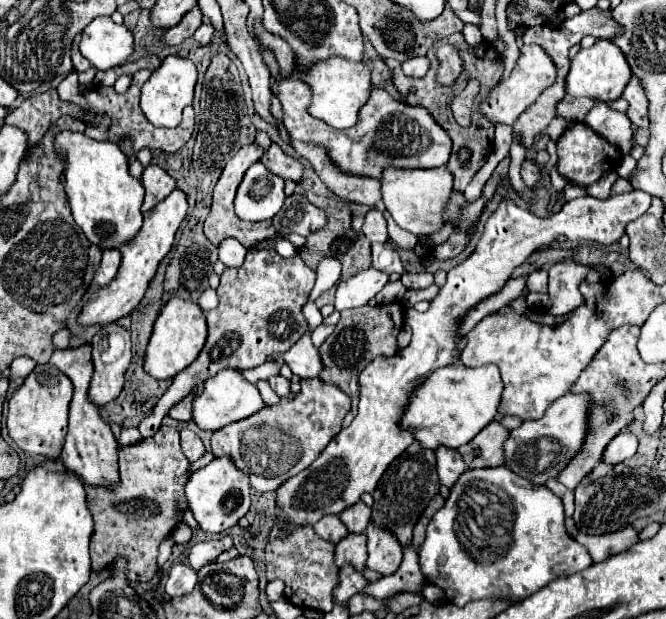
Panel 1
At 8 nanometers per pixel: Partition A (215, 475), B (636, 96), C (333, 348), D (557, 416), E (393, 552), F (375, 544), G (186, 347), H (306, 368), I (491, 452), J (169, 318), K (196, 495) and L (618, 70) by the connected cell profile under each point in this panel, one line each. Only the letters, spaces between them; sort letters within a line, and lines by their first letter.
A K
B
C
D
E F
G J
H
I
L

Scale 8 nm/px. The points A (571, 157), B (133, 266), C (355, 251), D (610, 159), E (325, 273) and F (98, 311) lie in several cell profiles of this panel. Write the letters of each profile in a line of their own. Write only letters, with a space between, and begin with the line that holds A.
A D
B F
C
E

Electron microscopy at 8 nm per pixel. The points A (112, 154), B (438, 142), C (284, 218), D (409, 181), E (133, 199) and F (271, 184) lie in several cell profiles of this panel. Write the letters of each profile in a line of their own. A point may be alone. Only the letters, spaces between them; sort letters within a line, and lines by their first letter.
A E
B
C
D
F

